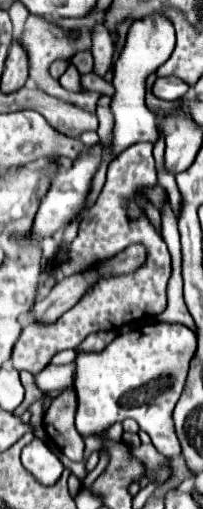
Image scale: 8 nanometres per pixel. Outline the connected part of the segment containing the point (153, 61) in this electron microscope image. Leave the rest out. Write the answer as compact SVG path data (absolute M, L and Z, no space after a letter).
M145 18L145 22L133 22L133 26L129 28L127 38L125 38L125 46L115 60L113 80L111 80L115 94L111 96L111 104L109 104L111 114L113 114L113 140L109 144L109 152L113 156L119 156L123 150L127 150L129 146L133 146L137 142L155 142L157 140L155 116L145 106L145 82L147 82L147 76L157 70L157 66L161 66L163 62L169 60L173 46L175 46L175 30L167 18Z

